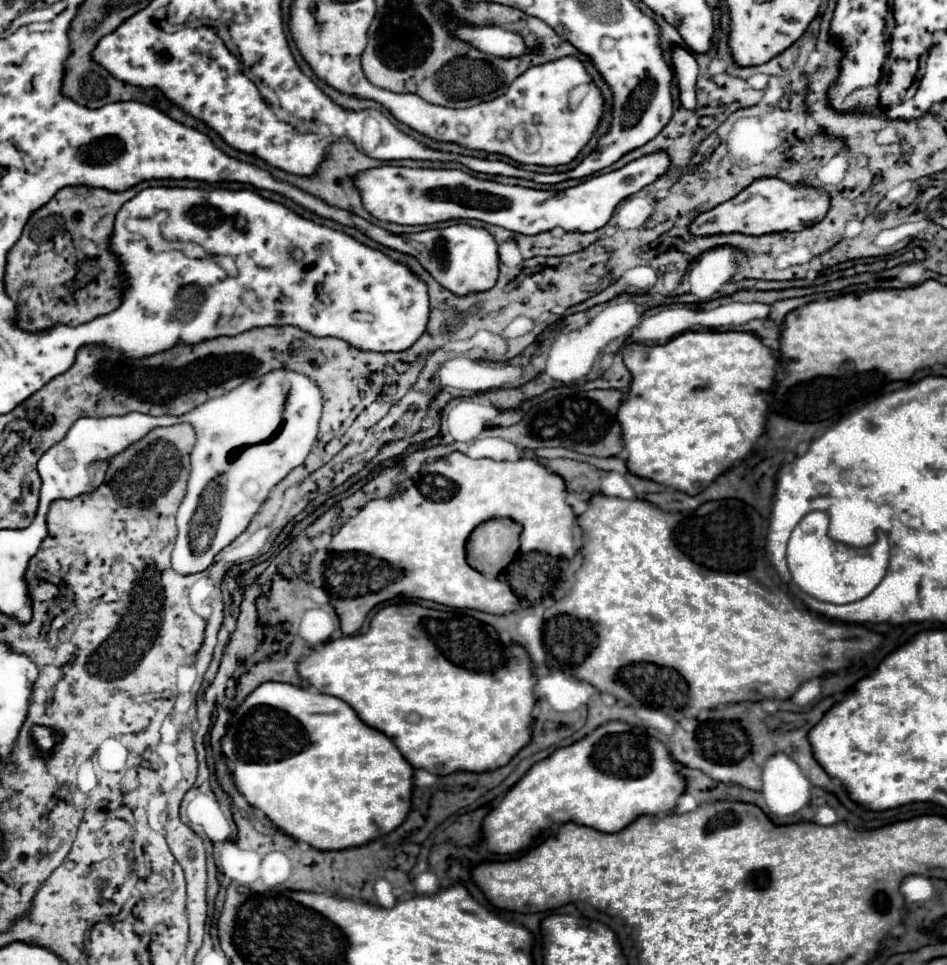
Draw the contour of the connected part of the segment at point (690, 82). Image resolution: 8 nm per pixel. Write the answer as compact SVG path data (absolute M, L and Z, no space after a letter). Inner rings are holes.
M679 45L669 47L673 57L673 71L677 77L679 87L679 99L685 109L695 109L695 83L697 83L697 61L693 59L693 53L689 49L683 49Z

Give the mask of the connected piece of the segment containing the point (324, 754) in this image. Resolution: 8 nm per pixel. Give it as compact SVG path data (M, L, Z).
M275 681L259 685L257 691L253 691L245 699L245 703L233 713L227 735L223 739L223 753L225 753L227 763L233 765L233 779L235 779L235 785L239 787L239 791L243 793L243 797L253 807L261 809L279 829L289 833L293 839L309 843L311 847L315 847L319 851L339 851L339 849L367 845L367 843L375 841L377 837L383 837L383 835L391 833L393 829L397 829L407 819L407 815L411 811L415 769L407 763L407 759L401 755L397 745L387 735L383 735L381 731L377 731L377 729L369 727L367 723L363 723L357 717L357 713L353 711L351 705L347 705L345 701L341 701L333 695L325 695L325 693L319 693L319 691L307 691L305 687L295 687L295 685L275 683Z

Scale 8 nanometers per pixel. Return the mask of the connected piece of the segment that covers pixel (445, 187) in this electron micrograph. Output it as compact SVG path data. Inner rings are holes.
M659 151L631 161L619 171L595 175L575 187L551 193L477 179L457 169L407 169L387 165L359 173L357 187L363 197L363 207L373 217L397 225L433 225L449 219L479 219L523 235L537 235L553 227L563 227L567 233L591 233L607 225L615 207L623 199L653 183L667 171L667 167L669 159Z

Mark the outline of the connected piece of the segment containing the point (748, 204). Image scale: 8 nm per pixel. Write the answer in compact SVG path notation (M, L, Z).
M767 177L753 181L733 199L695 217L693 223L689 225L689 233L693 237L713 237L723 233L743 233L751 237L761 237L781 231L803 231L805 227L819 223L825 217L827 209L829 209L829 197L825 193L813 187L789 185L781 179Z

